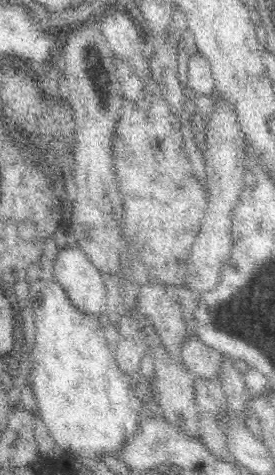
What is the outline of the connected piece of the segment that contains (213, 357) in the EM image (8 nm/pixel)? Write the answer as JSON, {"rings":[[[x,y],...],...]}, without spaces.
{"rings":[[[185,333],[179,343],[179,359],[194,376],[201,378],[218,377],[221,365],[221,354],[205,345],[203,340],[193,334]]]}

